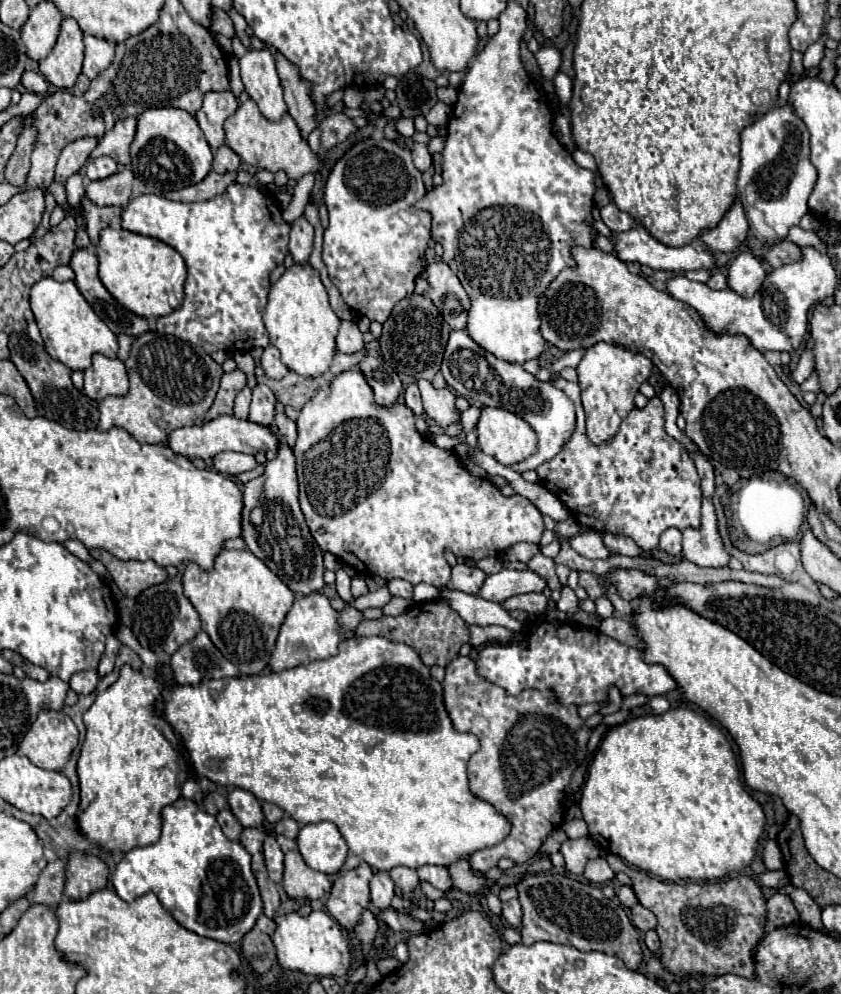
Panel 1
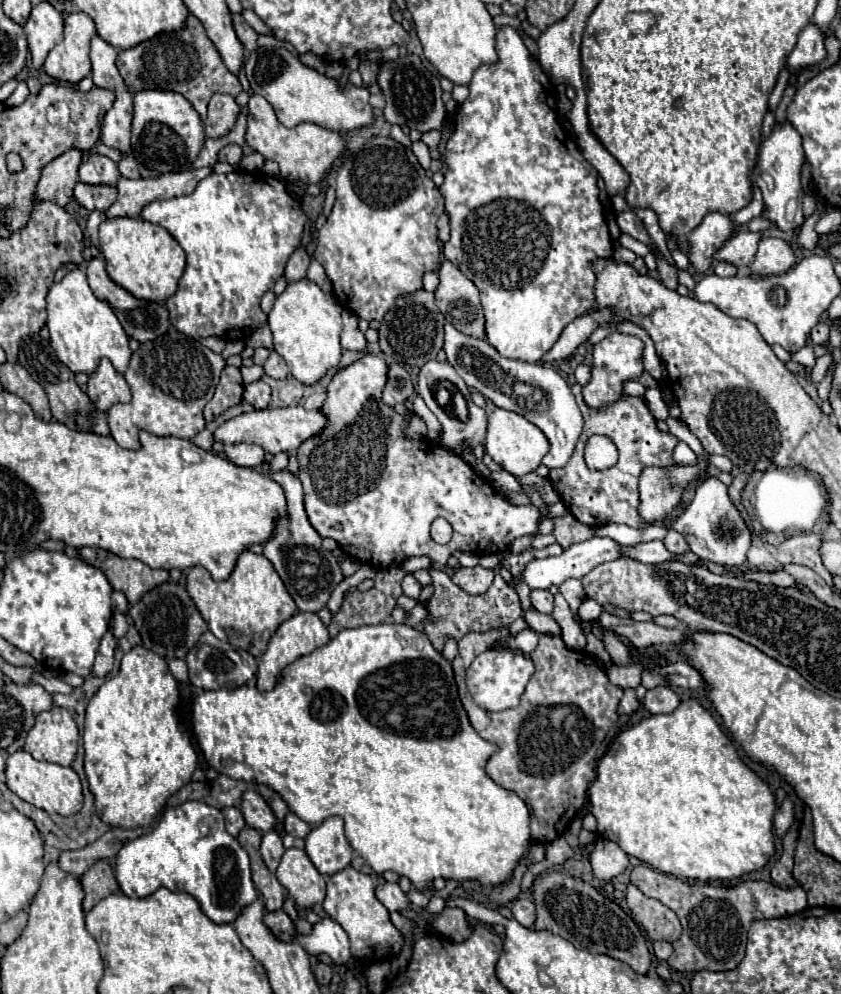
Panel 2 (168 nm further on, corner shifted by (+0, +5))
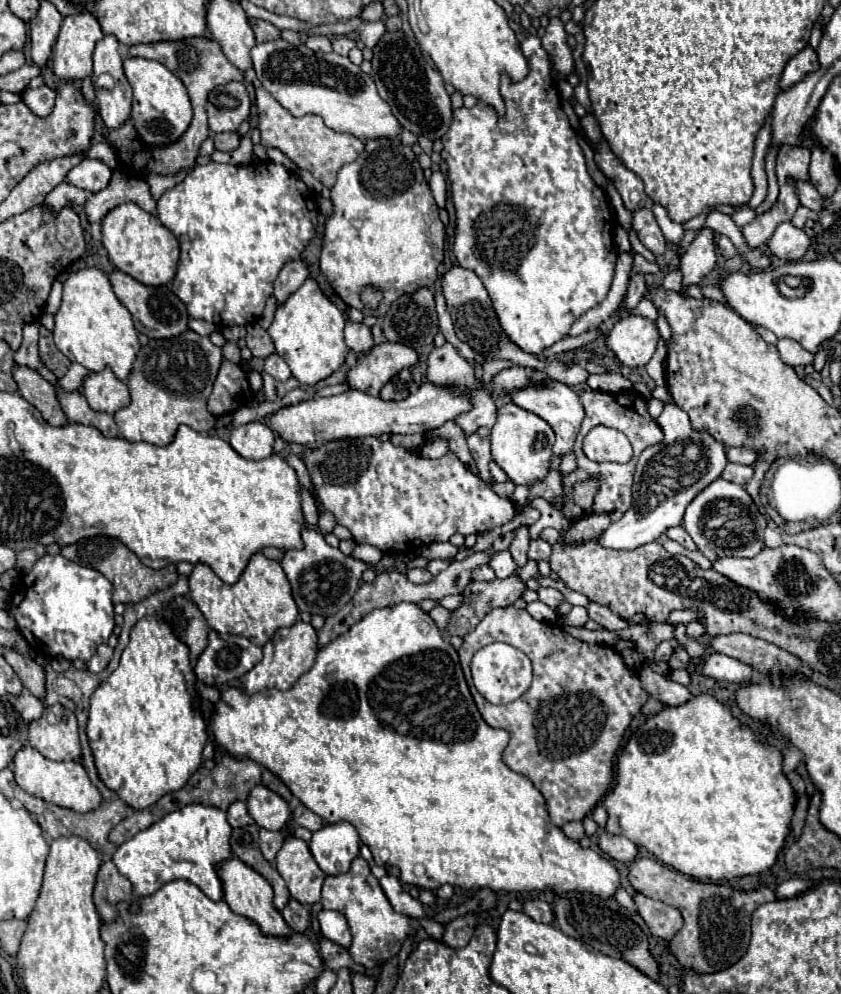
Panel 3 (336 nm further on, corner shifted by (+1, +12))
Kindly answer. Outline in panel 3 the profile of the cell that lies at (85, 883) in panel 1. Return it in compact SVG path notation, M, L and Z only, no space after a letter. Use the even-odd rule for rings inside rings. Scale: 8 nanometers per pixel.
M105 859L99 867L93 903L97 907L99 917L109 923L115 919L115 903L117 901L133 901L133 889L129 879L125 879L111 859Z

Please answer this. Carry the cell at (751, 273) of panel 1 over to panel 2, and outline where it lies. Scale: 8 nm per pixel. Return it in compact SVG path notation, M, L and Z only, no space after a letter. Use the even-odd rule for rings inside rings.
M764 238L758 246L756 260L750 264L752 276L784 274L796 262L794 248L780 238Z

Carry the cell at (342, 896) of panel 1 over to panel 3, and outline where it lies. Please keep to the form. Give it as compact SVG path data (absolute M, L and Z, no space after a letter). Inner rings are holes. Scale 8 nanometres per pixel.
M361 857L353 859L347 873L329 875L325 879L321 903L323 903L323 909L335 909L335 911L345 915L349 929L351 929L351 935L353 935L353 943L349 947L351 959L357 965L363 965L367 971L383 965L387 959L397 955L403 939L407 935L416 933L420 928L424 928L436 940L442 940L443 937L444 927L427 917L409 919L405 915L397 915L393 911L393 907L389 907L389 901L385 899L385 893L381 891L379 881L371 875L367 861Z

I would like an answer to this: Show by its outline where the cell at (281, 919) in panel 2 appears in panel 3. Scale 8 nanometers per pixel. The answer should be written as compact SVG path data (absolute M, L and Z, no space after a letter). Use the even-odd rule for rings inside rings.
M297 903L297 907L293 909L293 905L287 905L283 911L281 911L283 919L287 921L287 925L295 931L295 933L303 933L307 931L309 927L309 909L303 907L301 903Z

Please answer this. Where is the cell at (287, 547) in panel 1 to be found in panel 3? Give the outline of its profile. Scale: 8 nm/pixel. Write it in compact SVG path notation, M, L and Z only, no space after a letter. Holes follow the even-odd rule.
M307 523L301 529L301 539L303 547L301 549L285 549L281 567L291 583L293 589L293 599L299 607L301 613L311 613L311 615L333 615L337 613L357 591L361 583L361 573L369 567L363 561L351 559L349 555L343 555L339 549L333 549L331 545L325 543L323 535L315 529L311 529Z

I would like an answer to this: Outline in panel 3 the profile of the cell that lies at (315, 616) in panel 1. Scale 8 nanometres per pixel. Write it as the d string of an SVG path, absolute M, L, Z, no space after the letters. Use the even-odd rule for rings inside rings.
M297 621L291 627L279 629L265 645L263 645L263 659L253 667L253 671L243 675L245 691L257 693L263 689L289 689L309 667L313 667L313 659L317 655L317 629L311 623Z

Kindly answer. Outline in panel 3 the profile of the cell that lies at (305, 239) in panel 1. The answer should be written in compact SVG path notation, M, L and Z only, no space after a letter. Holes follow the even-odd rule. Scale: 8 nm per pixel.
M295 259L283 265L277 281L275 281L275 297L277 303L283 303L293 291L297 291L297 287L301 287L301 283L309 277L309 269L305 265L303 259Z

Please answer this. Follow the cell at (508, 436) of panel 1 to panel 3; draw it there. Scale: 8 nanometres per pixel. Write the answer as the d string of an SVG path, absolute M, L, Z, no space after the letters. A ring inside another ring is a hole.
M507 403L499 409L497 421L491 429L491 453L493 461L507 473L515 485L533 485L537 479L543 479L549 471L551 447L555 443L553 429L535 413L529 413L513 403Z

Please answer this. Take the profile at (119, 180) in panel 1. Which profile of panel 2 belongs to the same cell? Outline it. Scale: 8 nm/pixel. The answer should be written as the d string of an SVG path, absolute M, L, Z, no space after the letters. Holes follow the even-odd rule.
M78 182L74 186L74 198L86 210L106 210L116 200L116 188L112 186L90 186Z

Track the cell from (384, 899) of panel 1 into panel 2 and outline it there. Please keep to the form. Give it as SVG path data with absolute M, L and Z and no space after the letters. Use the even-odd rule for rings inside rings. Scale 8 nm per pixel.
M380 882L378 886L376 886L376 896L378 896L378 900L390 910L390 912L402 912L402 910L406 910L408 908L408 898L406 898L406 894L400 890L400 886L398 884L394 884L394 882Z

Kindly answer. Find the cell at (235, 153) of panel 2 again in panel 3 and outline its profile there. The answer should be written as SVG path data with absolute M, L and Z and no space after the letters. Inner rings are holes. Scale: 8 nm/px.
M229 131L229 133L217 133L213 135L213 141L215 141L215 149L219 151L233 151L239 147L239 133L235 131Z

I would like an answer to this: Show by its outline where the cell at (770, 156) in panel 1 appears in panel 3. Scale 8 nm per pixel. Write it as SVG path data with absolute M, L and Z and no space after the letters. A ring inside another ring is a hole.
M789 179L789 183L795 187L799 203L803 207L809 207L811 211L821 211L823 209L823 199L821 199L821 195L817 193L817 189L813 185L809 185L805 181L797 181L797 179Z

